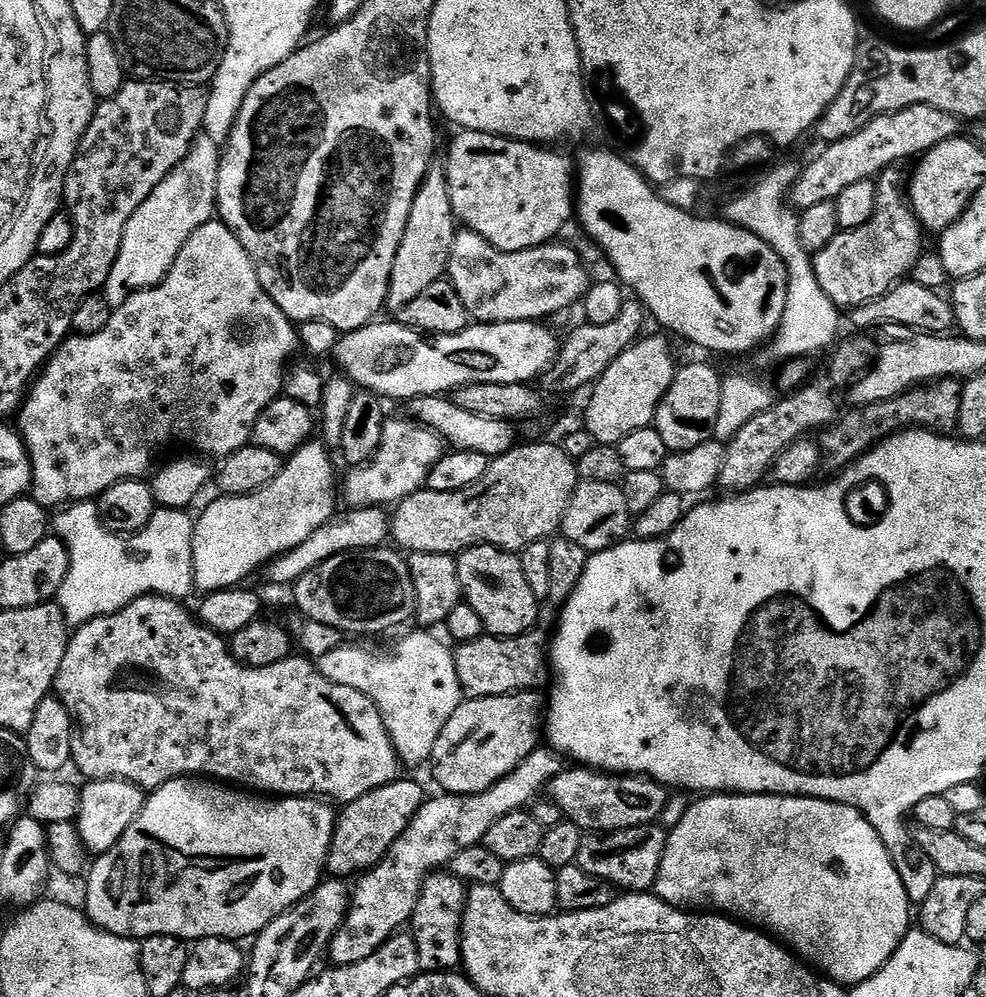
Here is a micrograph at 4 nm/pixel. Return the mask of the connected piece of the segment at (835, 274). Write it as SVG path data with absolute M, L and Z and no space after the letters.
M893 166L880 173L876 180L878 206L874 210L874 218L870 218L866 226L858 226L858 230L841 230L834 242L826 246L826 250L817 252L812 257L812 265L818 274L818 286L826 290L826 298L830 298L830 302L834 302L841 310L861 308L863 304L869 304L872 300L881 300L889 290L895 288L911 273L913 266L926 251L926 233L908 202L905 192L906 176L900 171L899 167Z

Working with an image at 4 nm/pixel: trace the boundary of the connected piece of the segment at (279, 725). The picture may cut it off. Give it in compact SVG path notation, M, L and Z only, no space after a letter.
M143 596L114 614L99 616L79 625L71 633L66 646L66 658L62 658L62 666L58 670L54 692L72 712L76 729L72 747L72 764L80 767L84 778L133 780L139 788L155 790L171 780L196 778L203 774L205 777L215 778L232 786L243 786L260 794L275 794L280 798L285 796L327 798L340 806L354 802L362 798L362 794L370 794L370 790L378 790L398 779L401 775L402 761L396 755L396 747L392 745L390 734L382 722L382 714L369 696L350 686L330 682L320 673L319 667L311 659L300 654L293 654L274 666L251 668L239 664L232 657L229 641L218 633L211 632L184 607L181 601L172 600L168 596Z

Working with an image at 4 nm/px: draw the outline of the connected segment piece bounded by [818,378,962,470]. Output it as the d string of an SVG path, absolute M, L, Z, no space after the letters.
M953 378L909 388L903 396L853 407L853 412L845 411L839 419L819 433L818 443L823 467L843 470L876 447L881 440L905 430L922 428L941 434L955 433L958 426L958 406L962 406L962 384L959 379Z

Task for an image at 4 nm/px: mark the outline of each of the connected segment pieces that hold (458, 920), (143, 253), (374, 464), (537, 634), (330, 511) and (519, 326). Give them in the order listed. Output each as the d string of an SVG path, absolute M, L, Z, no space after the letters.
M435 870L424 878L424 885L418 898L418 906L410 921L412 937L418 942L418 962L425 972L450 972L461 967L462 961L462 922L464 921L464 903L468 900L468 888L465 881L453 876L448 870Z
M199 135L188 149L186 158L134 210L134 218L126 222L126 234L122 234L122 246L118 250L118 258L110 270L110 278L106 278L102 294L110 302L112 309L118 309L130 299L136 292L141 292L147 288L157 288L166 278L166 274L174 266L182 246L202 225L207 224L209 220L217 215L216 210L216 187L218 186L218 170L220 169L220 158L222 155L221 145L216 144L209 136Z
M405 418L405 420L385 419L384 429L382 430L382 442L378 446L376 453L366 464L353 467L352 473L342 480L342 500L348 508L383 508L395 506L408 496L412 496L421 491L427 485L430 478L430 470L439 460L446 455L446 444L442 437L433 428L419 424L417 420Z
M541 630L524 632L521 636L489 636L483 634L473 641L457 643L454 648L460 691L469 700L494 698L539 689L550 680L550 636Z
M309 442L287 457L284 469L262 490L249 496L221 495L204 513L195 517L194 523L194 578L196 588L201 593L217 592L223 588L235 588L243 585L247 576L272 563L276 557L294 550L318 526L332 519L338 505L338 476L332 473L332 460L329 449L320 442Z
M373 322L356 332L341 335L336 343L334 360L340 363L339 371L361 389L375 392L381 398L405 400L411 402L420 396L444 396L455 393L457 388L471 384L493 384L510 382L511 384L532 384L539 381L550 365L555 362L561 341L544 322L502 322L501 324L473 323L458 334L429 336L415 332L403 322L380 324Z

